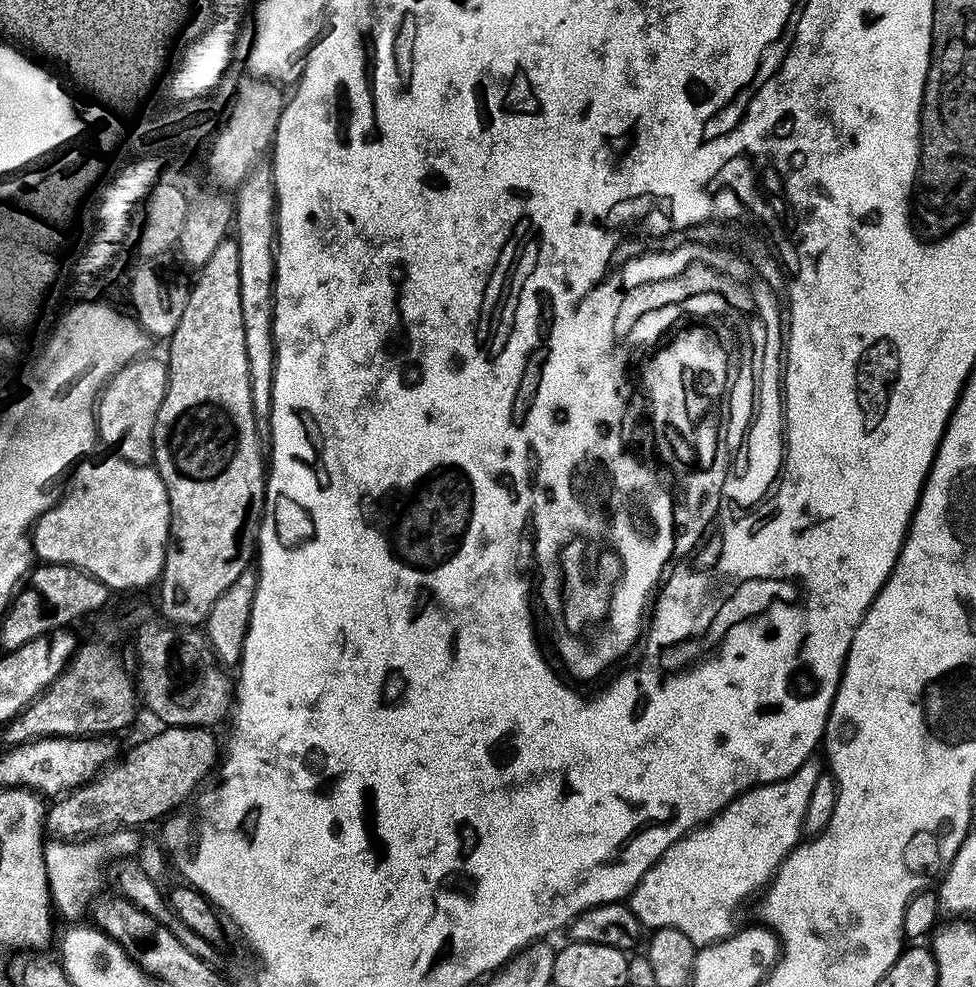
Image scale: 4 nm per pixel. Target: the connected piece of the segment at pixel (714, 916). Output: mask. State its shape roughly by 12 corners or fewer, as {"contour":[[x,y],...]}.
{"contour":[[822,764],[674,842],[626,903],[697,946],[801,843]]}

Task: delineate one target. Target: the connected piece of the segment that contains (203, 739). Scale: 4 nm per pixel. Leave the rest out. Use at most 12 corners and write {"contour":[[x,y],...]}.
{"contour":[[173,725],[47,809],[79,843],[132,830],[215,771],[213,731]]}

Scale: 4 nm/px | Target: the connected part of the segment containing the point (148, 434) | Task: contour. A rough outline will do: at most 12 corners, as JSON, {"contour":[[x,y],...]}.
{"contour":[[141,358],[108,381],[99,441],[151,465],[168,390],[163,359]]}

